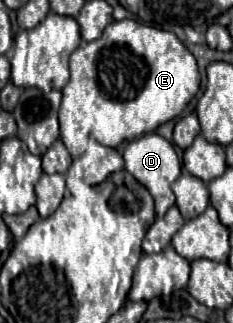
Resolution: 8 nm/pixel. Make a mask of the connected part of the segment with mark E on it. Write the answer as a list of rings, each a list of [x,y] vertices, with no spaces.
[[[135,20],[111,22],[97,40],[83,42],[71,54],[71,80],[63,88],[63,100],[59,108],[61,140],[73,158],[79,158],[85,152],[89,138],[95,138],[103,146],[117,148],[125,140],[155,132],[157,126],[177,118],[199,92],[200,84],[200,74],[193,54],[173,32],[145,26]]]

